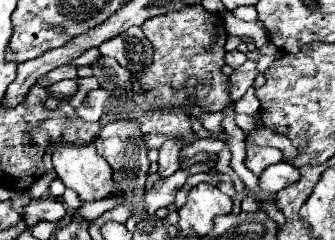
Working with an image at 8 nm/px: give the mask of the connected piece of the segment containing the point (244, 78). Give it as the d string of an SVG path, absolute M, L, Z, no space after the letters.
M247 60L241 68L237 68L231 76L229 76L229 82L231 82L231 100L239 100L251 86L253 86L253 80L257 76L257 62L253 60Z

